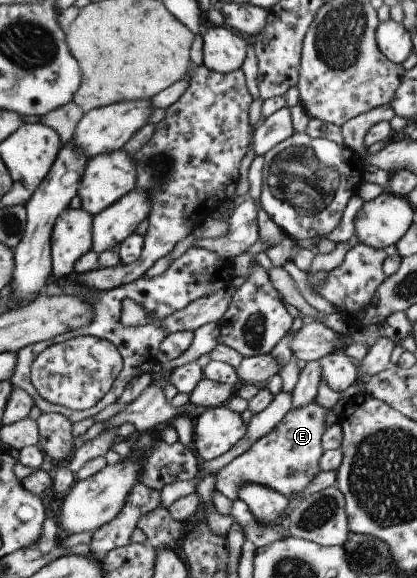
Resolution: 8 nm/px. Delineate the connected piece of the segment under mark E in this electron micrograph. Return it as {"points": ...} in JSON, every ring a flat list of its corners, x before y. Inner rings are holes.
{"points":[[315,401,299,408,293,407,267,436,221,469,216,475,218,491,233,502,240,499,238,486,244,483,263,485,289,498,304,492,323,471,320,465,325,452,323,437,329,428,326,415,328,409]]}

